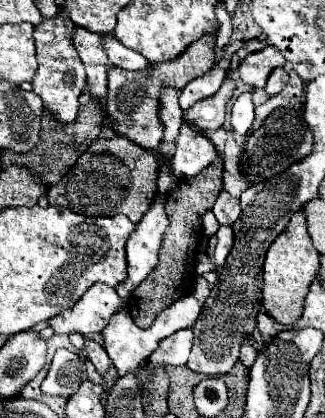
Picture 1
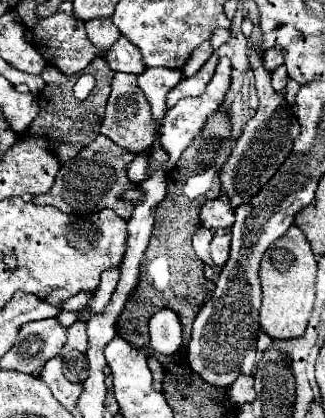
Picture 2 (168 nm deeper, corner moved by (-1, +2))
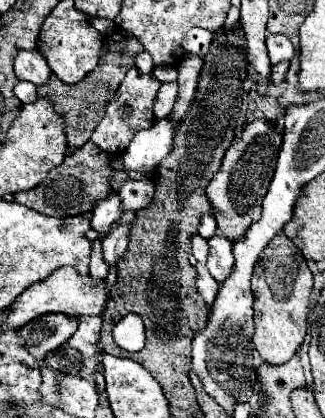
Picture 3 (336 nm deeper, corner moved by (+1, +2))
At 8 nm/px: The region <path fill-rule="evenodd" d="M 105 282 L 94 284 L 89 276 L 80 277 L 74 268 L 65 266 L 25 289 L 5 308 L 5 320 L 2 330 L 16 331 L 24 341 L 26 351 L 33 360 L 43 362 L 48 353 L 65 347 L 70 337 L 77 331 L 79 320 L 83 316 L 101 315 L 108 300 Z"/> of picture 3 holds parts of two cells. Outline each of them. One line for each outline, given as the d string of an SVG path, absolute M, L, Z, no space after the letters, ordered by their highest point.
M65 266L51 273L44 281L31 285L21 295L15 297L4 310L6 317L2 324L2 330L5 332L16 331L40 315L48 315L48 313L63 313L65 316L76 318L82 315L99 316L108 300L108 291L106 291L105 285L105 282L94 284L90 281L89 276L80 277L77 272L74 272L74 268Z
M48 313L33 319L18 329L18 332L33 360L43 362L48 353L67 345L78 325L79 320L76 317Z

